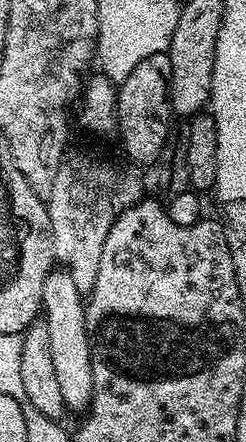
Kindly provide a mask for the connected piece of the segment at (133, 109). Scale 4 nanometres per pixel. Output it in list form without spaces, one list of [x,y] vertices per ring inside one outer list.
[[[167,52],[150,54],[150,58],[142,58],[134,70],[130,70],[130,78],[126,78],[116,90],[116,127],[118,137],[124,143],[124,152],[131,163],[136,166],[151,166],[160,157],[162,150],[170,139],[168,123],[174,120],[172,103],[170,102],[170,58]]]

